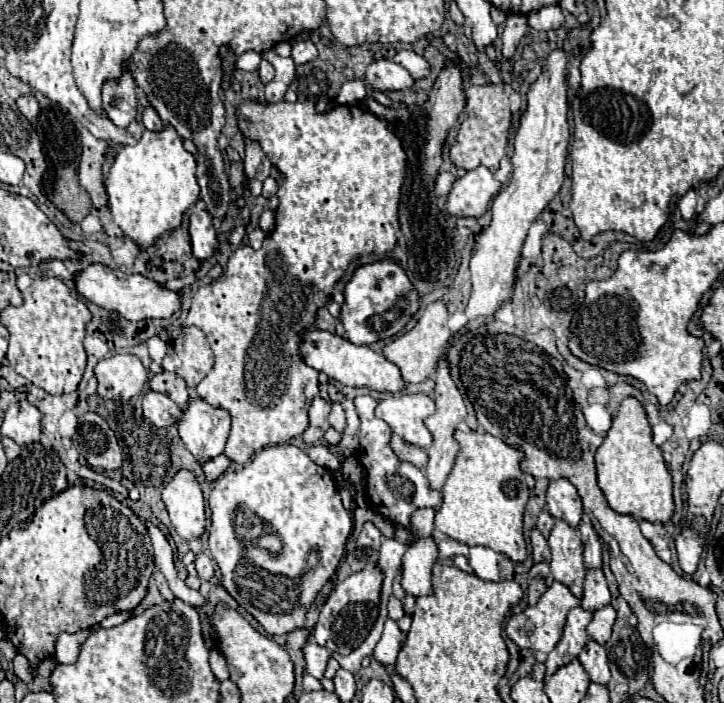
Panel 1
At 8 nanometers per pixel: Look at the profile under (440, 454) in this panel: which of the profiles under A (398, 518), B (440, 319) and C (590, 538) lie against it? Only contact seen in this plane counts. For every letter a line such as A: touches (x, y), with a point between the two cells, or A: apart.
A: touches (429, 481)
B: touches (437, 361)
C: apart

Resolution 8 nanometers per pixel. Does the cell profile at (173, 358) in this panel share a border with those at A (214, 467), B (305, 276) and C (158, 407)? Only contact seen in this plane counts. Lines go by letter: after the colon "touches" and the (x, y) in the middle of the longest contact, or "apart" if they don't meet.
A: apart
B: touches (209, 347)
C: apart

